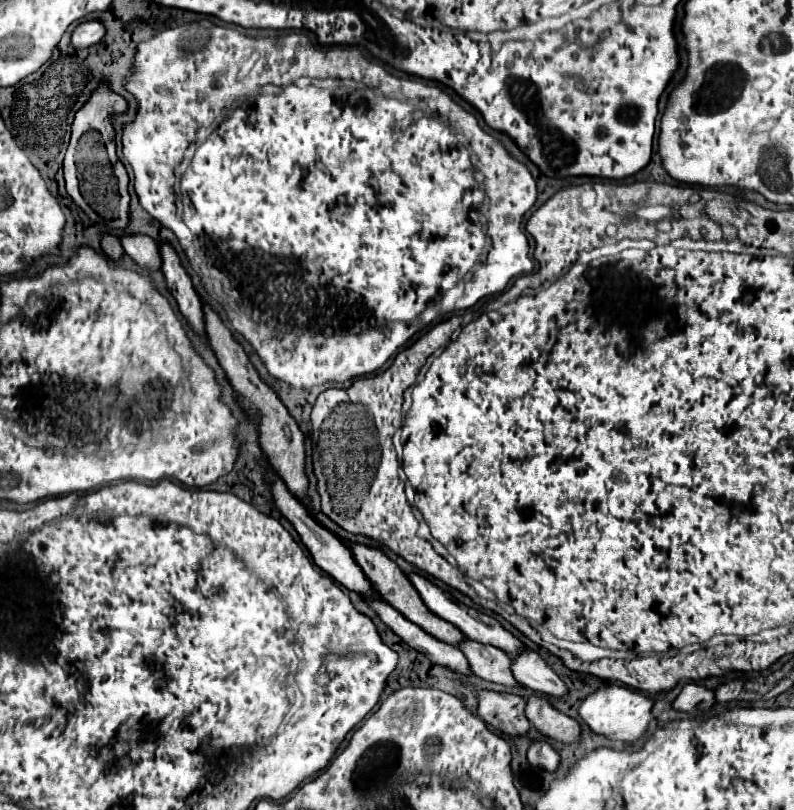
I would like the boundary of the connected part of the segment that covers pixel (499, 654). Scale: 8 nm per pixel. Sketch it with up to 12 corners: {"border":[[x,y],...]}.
{"border":[[473,639],[457,645],[471,673],[485,681],[517,685],[509,655]]}

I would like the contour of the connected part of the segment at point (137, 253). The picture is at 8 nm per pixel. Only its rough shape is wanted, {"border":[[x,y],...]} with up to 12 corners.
{"border":[[147,235],[123,237],[125,253],[143,269],[161,271],[157,243]]}

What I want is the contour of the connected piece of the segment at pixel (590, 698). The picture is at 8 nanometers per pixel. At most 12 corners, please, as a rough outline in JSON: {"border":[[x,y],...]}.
{"border":[[609,683],[583,697],[577,713],[621,743],[649,725],[653,701]]}

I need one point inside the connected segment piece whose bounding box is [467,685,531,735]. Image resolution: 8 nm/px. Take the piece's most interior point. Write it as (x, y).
(504, 711)

